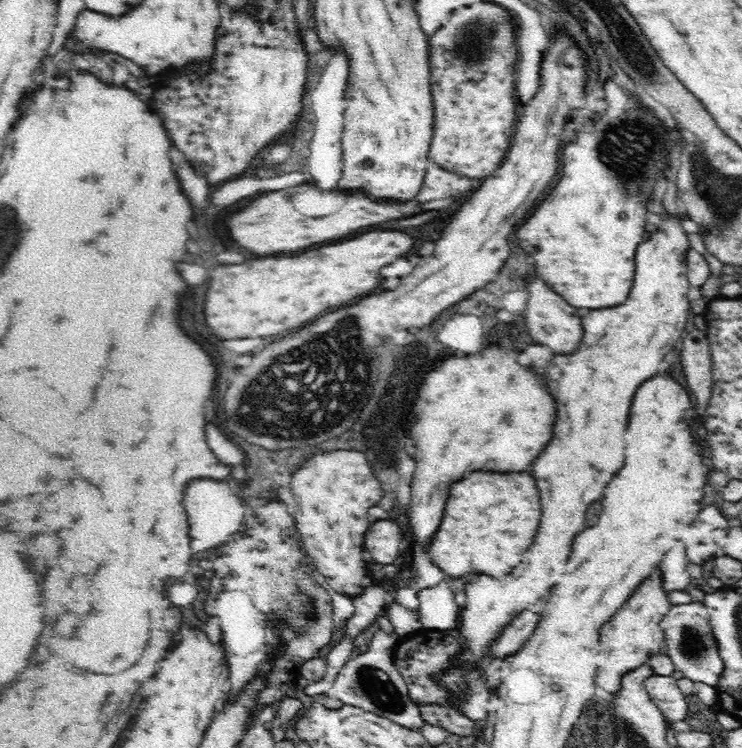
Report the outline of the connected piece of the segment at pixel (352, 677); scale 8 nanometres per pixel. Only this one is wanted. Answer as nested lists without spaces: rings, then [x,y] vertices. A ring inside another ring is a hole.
[[[377,630],[368,650],[364,653],[352,655],[338,671],[336,680],[332,683],[331,694],[342,704],[358,706],[362,710],[382,715],[406,728],[419,732],[423,725],[423,718],[419,711],[419,704],[415,703],[409,695],[407,684],[404,683],[394,662],[394,654],[399,644],[400,636],[395,632],[386,633]]]

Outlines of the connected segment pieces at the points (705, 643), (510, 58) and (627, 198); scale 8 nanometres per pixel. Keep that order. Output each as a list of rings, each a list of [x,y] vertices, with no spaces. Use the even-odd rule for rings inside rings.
[[[688,613],[670,614],[659,622],[659,628],[664,632],[666,654],[674,664],[675,670],[680,670],[694,683],[704,682],[704,684],[715,687],[720,682],[725,666],[719,655],[718,643],[708,620]]]
[[[476,2],[476,4],[470,4],[470,6],[462,6],[462,8],[456,8],[452,14],[450,14],[450,22],[446,26],[442,26],[440,30],[434,32],[434,36],[430,38],[428,42],[428,52],[430,52],[430,80],[429,89],[431,92],[432,102],[432,129],[431,129],[431,143],[428,147],[428,160],[433,160],[441,167],[445,167],[446,170],[455,171],[458,175],[466,175],[470,178],[485,179],[490,174],[494,173],[502,162],[507,147],[511,141],[512,131],[515,129],[515,110],[517,109],[515,101],[515,76],[516,71],[515,62],[517,59],[517,44],[515,39],[515,28],[513,16],[508,10],[500,8],[498,4],[492,4],[492,2]],[[462,72],[480,72],[480,78],[474,82],[472,78],[470,80],[464,80],[462,82]]]
[[[606,82],[604,92],[608,100],[604,116],[594,121],[596,124],[590,132],[576,132],[576,140],[561,148],[564,174],[556,182],[554,190],[550,190],[548,198],[540,202],[528,220],[516,230],[520,248],[534,258],[540,278],[568,304],[581,311],[618,306],[618,302],[626,298],[626,290],[630,290],[630,278],[634,274],[634,246],[643,241],[645,226],[648,225],[646,198],[652,198],[656,174],[668,166],[670,154],[670,146],[666,140],[660,140],[662,134],[658,134],[660,120],[652,112],[640,109],[633,96],[628,96],[614,82]]]

